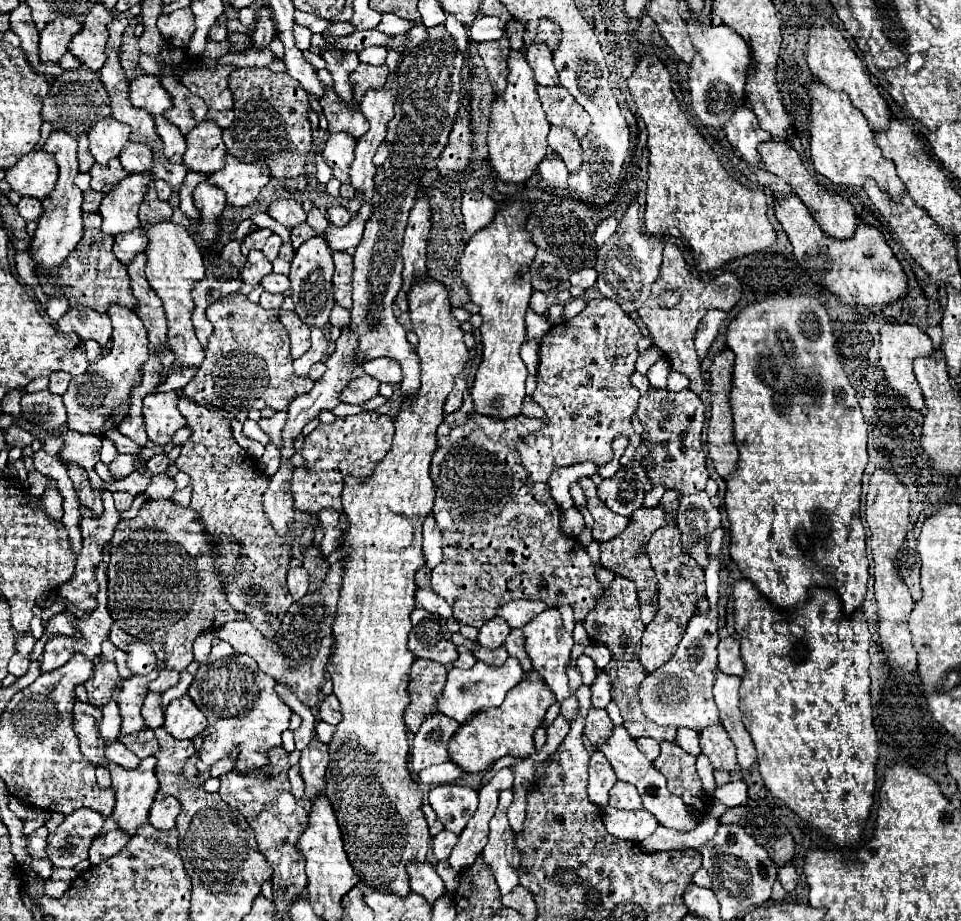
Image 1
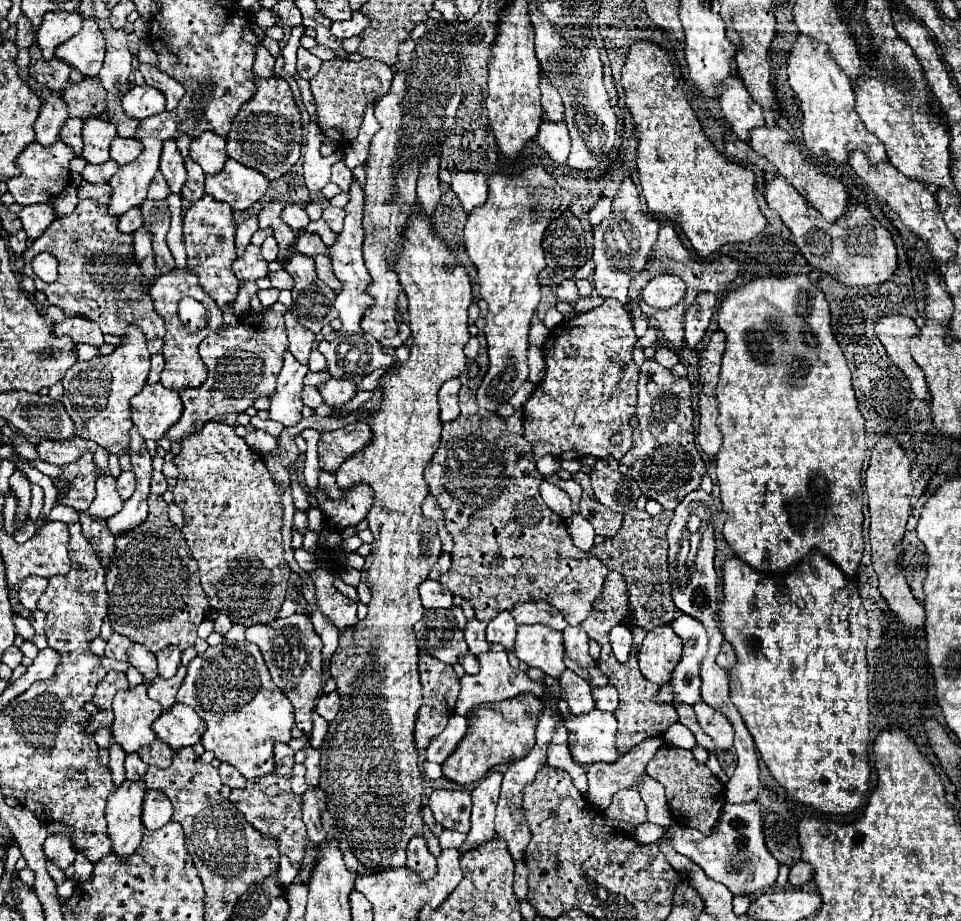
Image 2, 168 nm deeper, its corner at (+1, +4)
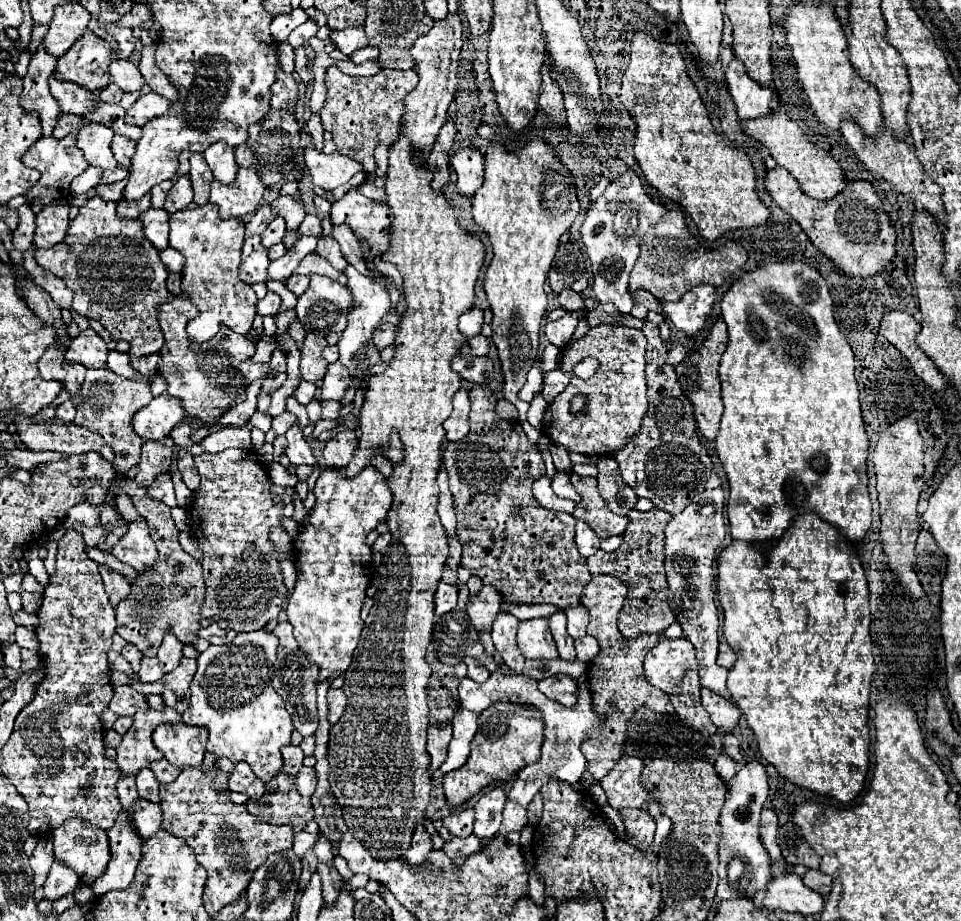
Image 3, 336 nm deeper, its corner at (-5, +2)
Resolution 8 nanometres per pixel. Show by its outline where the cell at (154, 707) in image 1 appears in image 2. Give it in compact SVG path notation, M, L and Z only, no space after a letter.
M184 665L178 667L178 671L176 671L176 675L174 675L172 679L154 677L154 679L152 679L152 685L150 685L150 689L148 689L150 699L158 701L158 703L162 705L162 709L168 711L168 709L176 703L176 693L178 693L184 677L186 677L186 667L184 667Z

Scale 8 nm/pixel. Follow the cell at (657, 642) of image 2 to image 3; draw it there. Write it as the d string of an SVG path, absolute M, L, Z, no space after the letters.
M660 639L658 645L652 651L648 651L646 661L644 661L644 671L646 671L646 679L670 697L676 713L684 721L688 721L690 725L694 725L698 729L714 729L706 709L700 703L698 663L694 657L692 643L688 639Z

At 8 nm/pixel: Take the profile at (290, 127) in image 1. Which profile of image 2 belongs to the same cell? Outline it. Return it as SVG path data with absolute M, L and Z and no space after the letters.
M254 75L256 93L246 101L232 119L232 129L226 135L226 153L246 167L262 171L270 181L288 173L302 157L302 123L300 109L294 103L292 89L284 77Z

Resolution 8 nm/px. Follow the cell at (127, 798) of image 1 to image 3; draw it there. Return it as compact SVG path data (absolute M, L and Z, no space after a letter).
M120 811L114 827L108 831L110 837L110 863L106 871L96 879L92 885L92 891L96 897L106 895L108 891L122 891L126 889L132 879L136 865L142 857L142 841L136 837L136 831L132 829L130 815L126 811Z

